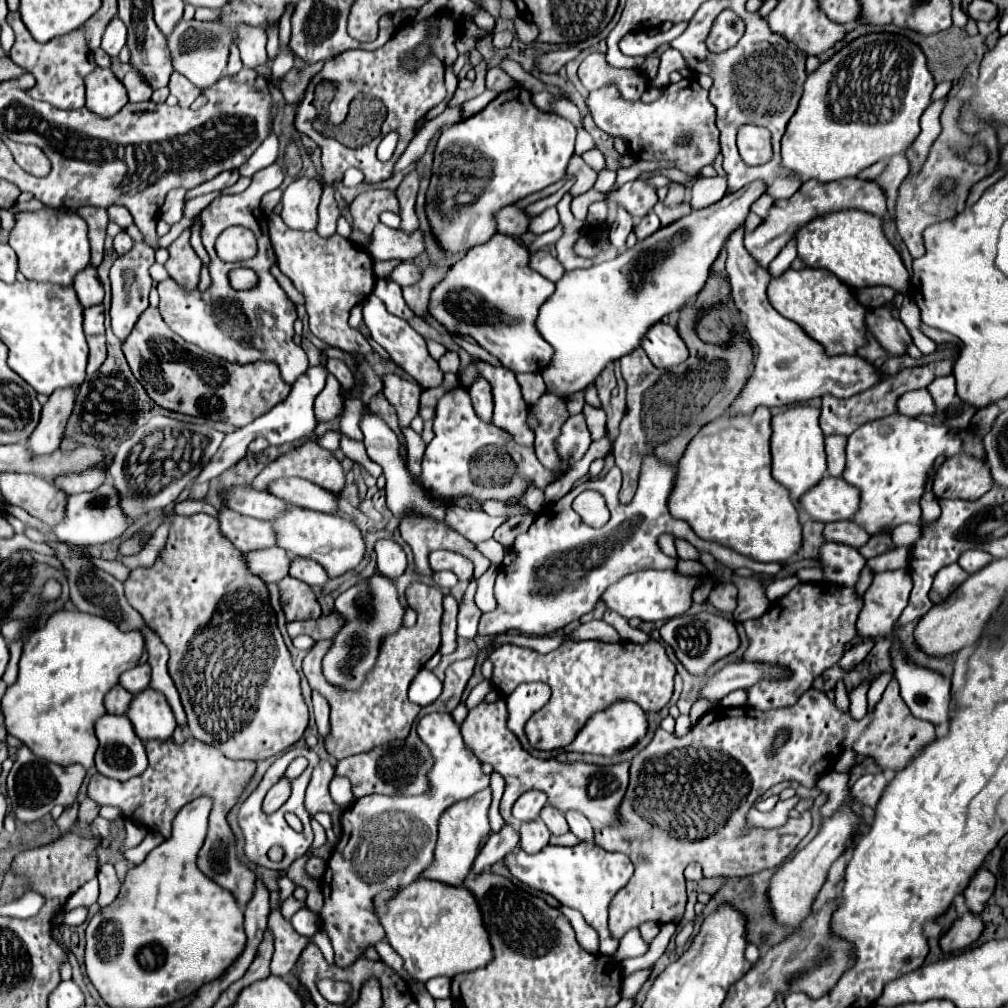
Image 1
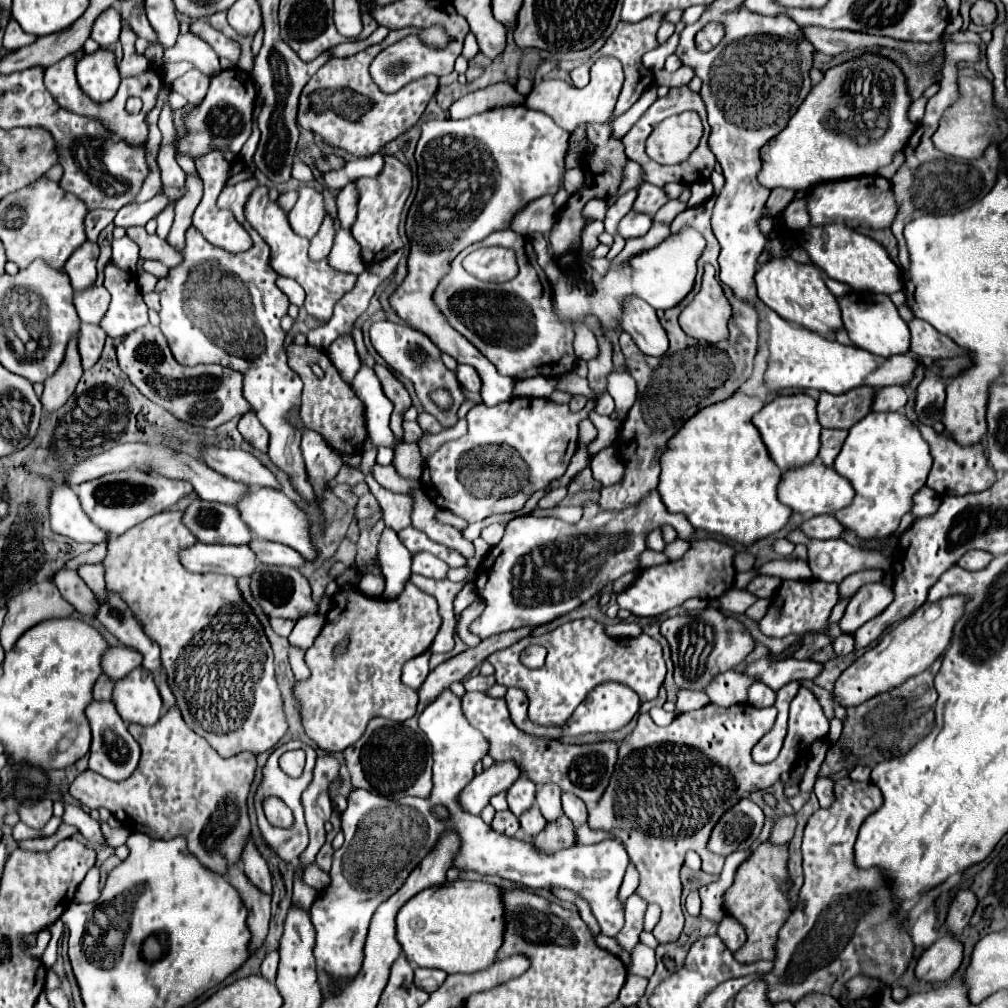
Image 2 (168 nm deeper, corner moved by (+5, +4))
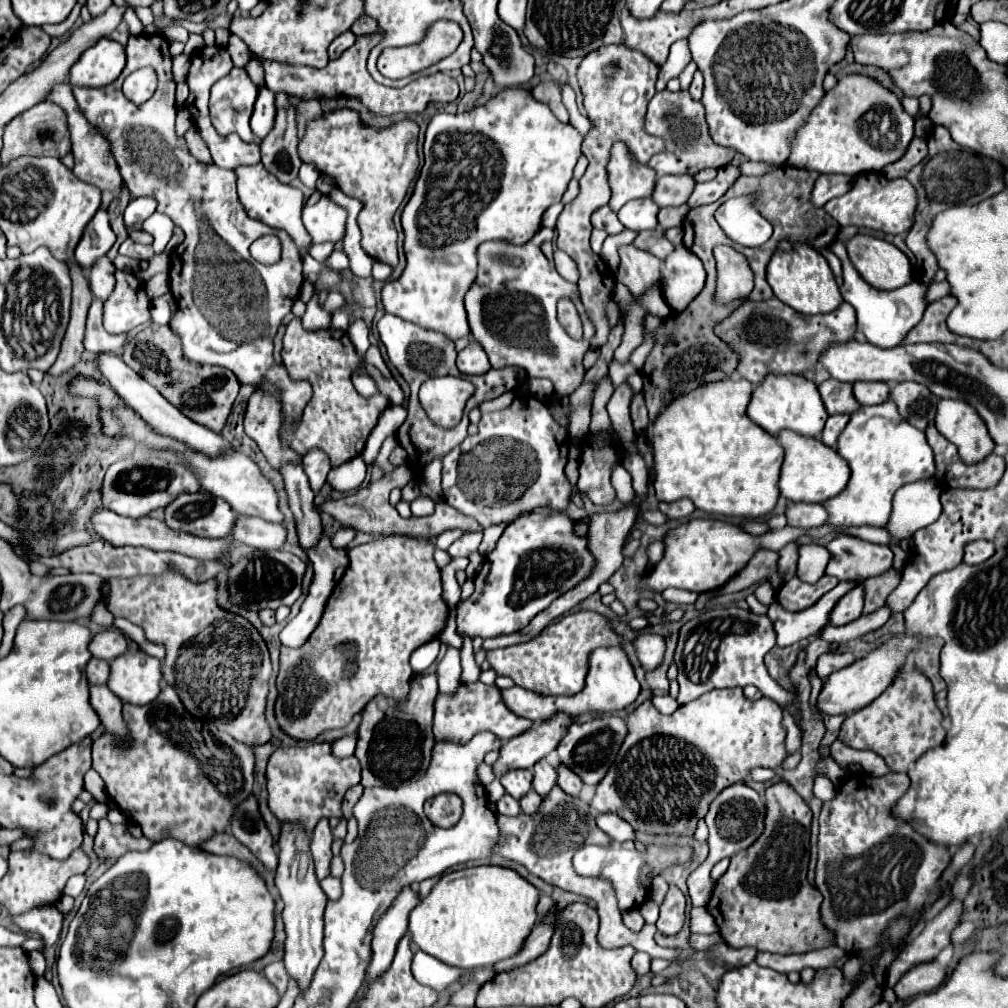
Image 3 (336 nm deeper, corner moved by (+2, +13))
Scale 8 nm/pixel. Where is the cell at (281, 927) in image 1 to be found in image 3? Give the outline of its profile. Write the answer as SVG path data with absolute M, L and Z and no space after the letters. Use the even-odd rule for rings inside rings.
M282 962L268 964L268 966L266 966L266 970L264 970L264 974L266 974L266 978L270 980L270 984L278 990L278 994L280 994L280 996L284 996L284 992L286 992L286 988L284 988L284 980L290 980L290 978L288 978L288 974L286 974L284 964L282 964Z

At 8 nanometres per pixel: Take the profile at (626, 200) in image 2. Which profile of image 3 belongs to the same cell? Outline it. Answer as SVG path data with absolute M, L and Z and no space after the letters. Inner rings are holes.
M616 142L612 146L606 170L612 190L610 206L614 212L618 212L630 200L652 196L656 172L648 164L640 164L624 142Z

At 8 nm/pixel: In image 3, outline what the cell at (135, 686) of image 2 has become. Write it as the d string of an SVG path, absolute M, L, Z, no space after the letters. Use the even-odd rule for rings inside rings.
M124 652L110 662L108 688L130 704L148 704L160 694L160 660L146 652Z

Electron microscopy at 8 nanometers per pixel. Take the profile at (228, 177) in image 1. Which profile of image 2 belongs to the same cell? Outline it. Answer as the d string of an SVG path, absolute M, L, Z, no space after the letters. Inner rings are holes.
M165 193L155 195L153 199L145 201L145 203L133 203L133 205L125 205L117 211L115 215L115 225L119 227L133 227L133 225L145 225L149 219L157 217L157 213L161 213L161 209L169 203L169 197Z

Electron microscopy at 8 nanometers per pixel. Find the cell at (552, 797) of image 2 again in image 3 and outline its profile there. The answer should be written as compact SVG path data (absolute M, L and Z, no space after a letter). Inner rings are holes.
M542 758L542 760L538 760L536 764L534 764L534 768L532 768L532 772L534 772L534 782L532 782L532 786L534 786L534 790L540 794L540 796L546 796L548 792L550 792L550 788L556 784L556 768L546 760L546 758Z

